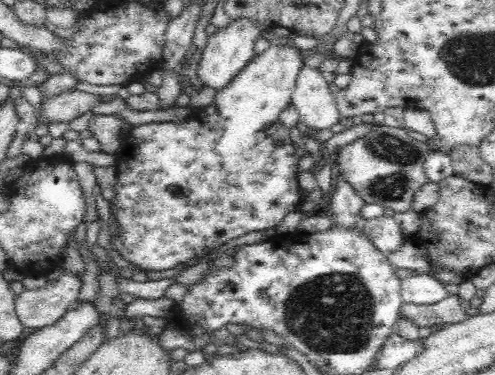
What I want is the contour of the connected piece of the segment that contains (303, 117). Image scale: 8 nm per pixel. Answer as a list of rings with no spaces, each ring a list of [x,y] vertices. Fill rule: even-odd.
[[[304,66],[298,74],[291,104],[298,113],[300,122],[314,129],[314,132],[332,128],[341,119],[336,96],[319,70]]]

